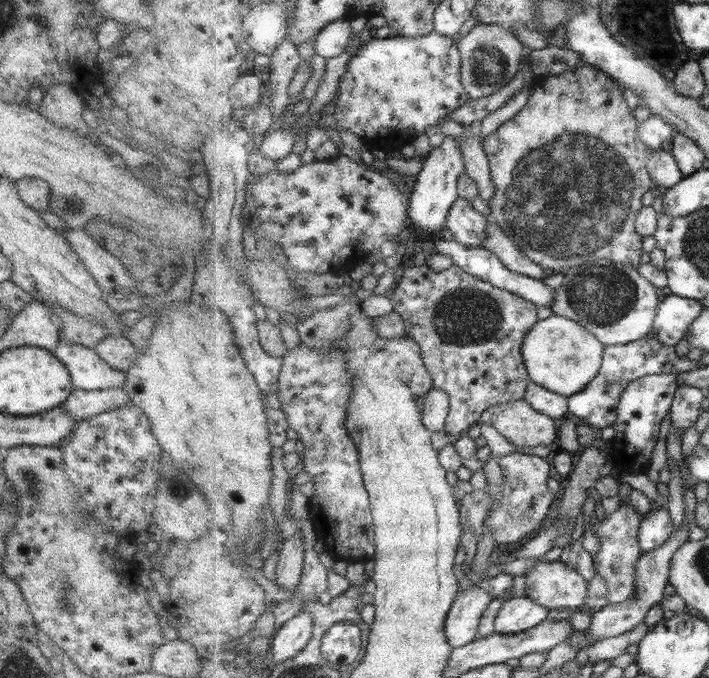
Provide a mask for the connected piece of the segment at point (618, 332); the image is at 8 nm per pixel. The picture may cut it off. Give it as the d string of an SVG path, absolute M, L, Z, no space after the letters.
M603 259L571 268L557 289L551 308L553 314L566 316L590 329L607 348L648 339L661 302L657 287L641 276L636 268Z

